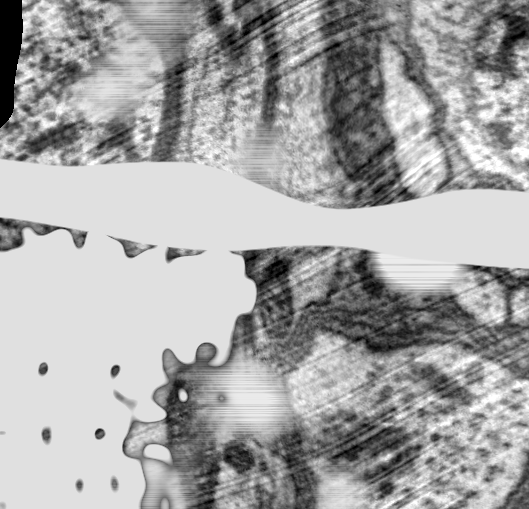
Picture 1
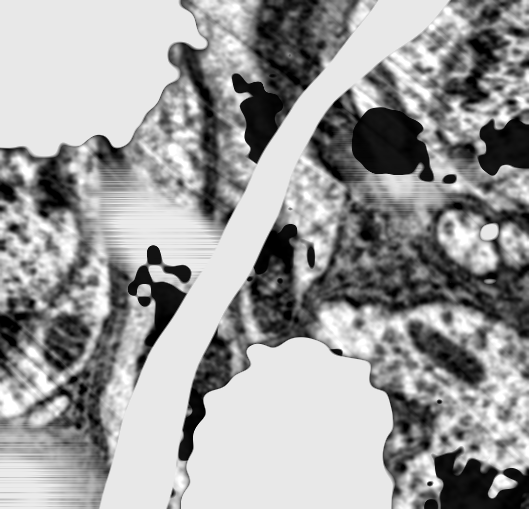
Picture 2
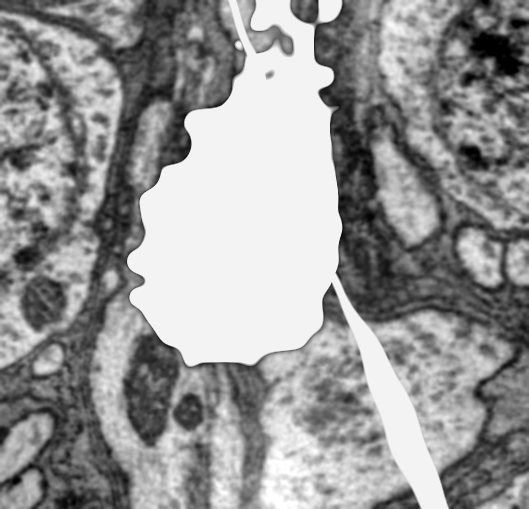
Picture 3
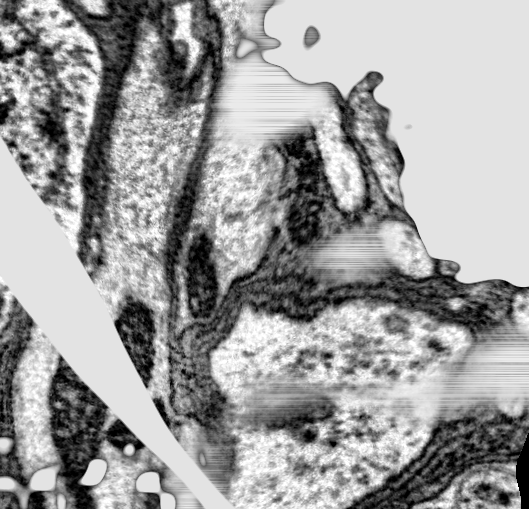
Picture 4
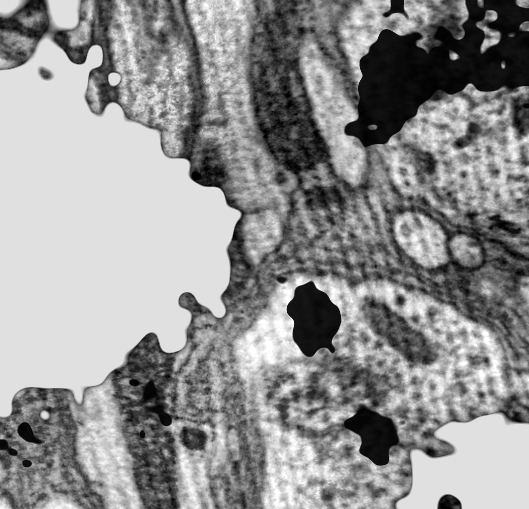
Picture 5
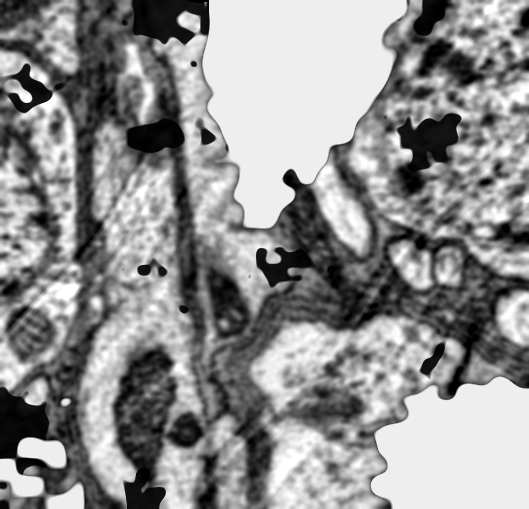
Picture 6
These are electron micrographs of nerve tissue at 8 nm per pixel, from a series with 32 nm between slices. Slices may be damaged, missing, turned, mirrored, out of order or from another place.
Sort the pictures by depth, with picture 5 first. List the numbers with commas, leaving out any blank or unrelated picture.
5, 2, 1, 4, 6, 3

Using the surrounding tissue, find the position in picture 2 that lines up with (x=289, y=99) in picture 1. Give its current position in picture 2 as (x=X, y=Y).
(x=235, y=129)

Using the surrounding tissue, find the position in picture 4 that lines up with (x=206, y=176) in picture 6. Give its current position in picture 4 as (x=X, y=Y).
(x=225, y=165)

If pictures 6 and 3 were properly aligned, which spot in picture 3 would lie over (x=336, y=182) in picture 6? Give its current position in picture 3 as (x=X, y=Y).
(x=400, y=160)

